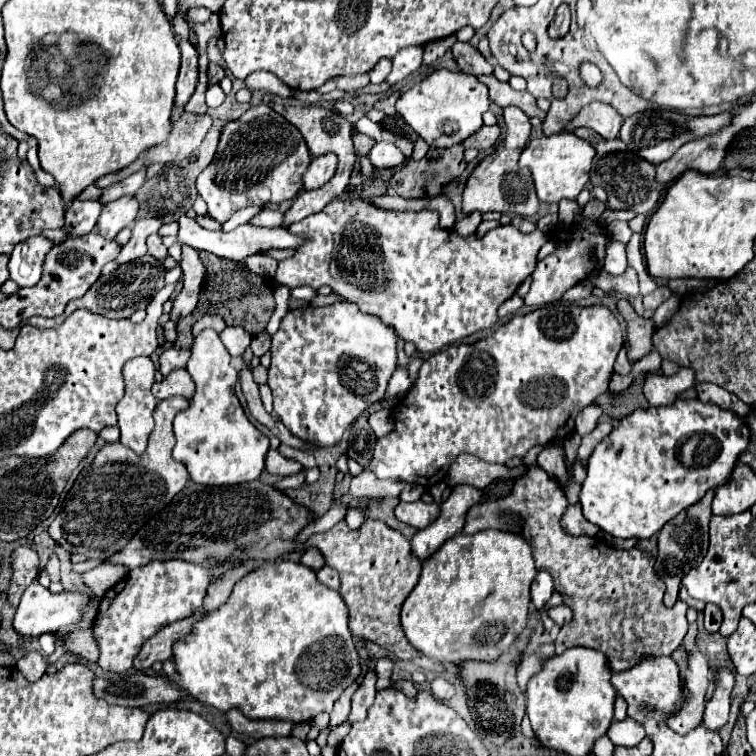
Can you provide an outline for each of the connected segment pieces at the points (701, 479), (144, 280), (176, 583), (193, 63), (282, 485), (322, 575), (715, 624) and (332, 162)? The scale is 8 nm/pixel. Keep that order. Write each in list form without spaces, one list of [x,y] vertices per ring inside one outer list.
[[[677,399],[671,405],[637,409],[623,417],[619,425],[597,445],[589,457],[587,479],[581,487],[581,507],[585,517],[599,525],[603,531],[621,539],[649,539],[659,533],[661,527],[699,503],[709,489],[717,489],[729,481],[733,467],[741,453],[747,451],[751,429],[733,411],[721,409],[715,403],[703,403],[699,399]]]
[[[143,255],[137,261],[125,263],[121,267],[117,267],[111,275],[107,277],[99,277],[91,287],[89,293],[85,293],[85,297],[71,301],[65,309],[65,317],[71,315],[75,309],[87,309],[91,313],[99,313],[103,317],[109,319],[121,319],[121,317],[131,317],[137,309],[145,309],[147,303],[153,299],[153,293],[157,293],[159,289],[163,289],[163,277],[165,277],[165,269],[161,265],[161,261],[157,261],[151,255]]]
[[[183,559],[151,561],[147,565],[131,569],[127,577],[123,577],[105,593],[97,611],[93,631],[101,649],[97,661],[99,667],[111,673],[129,671],[133,667],[133,659],[147,639],[151,639],[165,625],[187,619],[203,605],[211,579],[213,577],[203,565]]]
[[[179,41],[181,47],[181,69],[179,69],[179,79],[177,79],[177,93],[175,93],[175,105],[185,105],[195,87],[197,87],[197,77],[199,77],[199,65],[197,65],[197,49],[191,41]]]
[[[300,471],[296,475],[289,476],[277,481],[273,487],[279,489],[281,491],[285,491],[287,489],[295,489],[301,487],[305,482],[305,474],[303,471]]]
[[[323,567],[321,571],[317,571],[317,579],[323,583],[323,585],[327,585],[327,587],[331,587],[331,589],[339,589],[339,573],[335,571],[335,569],[331,569],[331,567]]]
[[[705,605],[703,617],[705,617],[705,631],[717,633],[719,625],[721,625],[721,611],[717,609],[717,605]]]
[[[327,153],[327,155],[319,155],[319,157],[313,157],[309,169],[305,171],[305,177],[303,177],[303,187],[307,191],[311,189],[317,189],[317,187],[323,187],[337,171],[337,155],[333,153]]]

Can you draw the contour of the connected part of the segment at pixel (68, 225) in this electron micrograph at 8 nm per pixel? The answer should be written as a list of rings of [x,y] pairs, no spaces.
[[[75,199],[69,209],[65,211],[65,225],[63,231],[67,233],[67,239],[83,237],[85,233],[93,231],[97,217],[101,213],[101,201],[79,201]]]

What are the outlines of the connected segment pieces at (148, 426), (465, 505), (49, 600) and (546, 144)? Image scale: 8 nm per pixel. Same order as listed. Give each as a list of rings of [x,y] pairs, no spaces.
[[[135,357],[125,365],[125,397],[117,403],[117,417],[119,417],[119,429],[121,429],[121,443],[129,449],[133,449],[137,455],[141,455],[147,447],[147,439],[153,431],[153,409],[157,405],[157,399],[151,393],[151,387],[155,383],[155,365],[149,357]]]
[[[455,485],[449,499],[441,505],[441,515],[425,529],[419,529],[411,539],[411,553],[419,561],[431,557],[447,539],[461,533],[465,513],[481,499],[481,491],[471,485]]]
[[[37,581],[33,585],[29,585],[21,597],[21,603],[15,611],[13,617],[13,629],[21,635],[21,637],[39,637],[43,633],[55,633],[61,627],[73,625],[81,619],[83,609],[93,601],[93,597],[85,597],[81,593],[51,593],[49,589],[45,589],[43,585],[39,585]]]
[[[563,131],[557,135],[531,139],[527,143],[527,147],[521,151],[519,165],[527,167],[531,171],[539,201],[559,203],[561,199],[575,199],[581,193],[581,189],[589,181],[593,157],[595,157],[593,145],[589,145],[585,139],[577,137],[575,133]]]

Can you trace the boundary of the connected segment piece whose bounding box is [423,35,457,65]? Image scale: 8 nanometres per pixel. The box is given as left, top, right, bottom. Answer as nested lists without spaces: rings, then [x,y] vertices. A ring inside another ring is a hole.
[[[455,35],[427,43],[427,45],[423,47],[423,63],[427,65],[432,64],[439,59],[439,57],[443,57],[445,51],[449,51],[455,43],[457,43],[457,37],[455,37]]]

